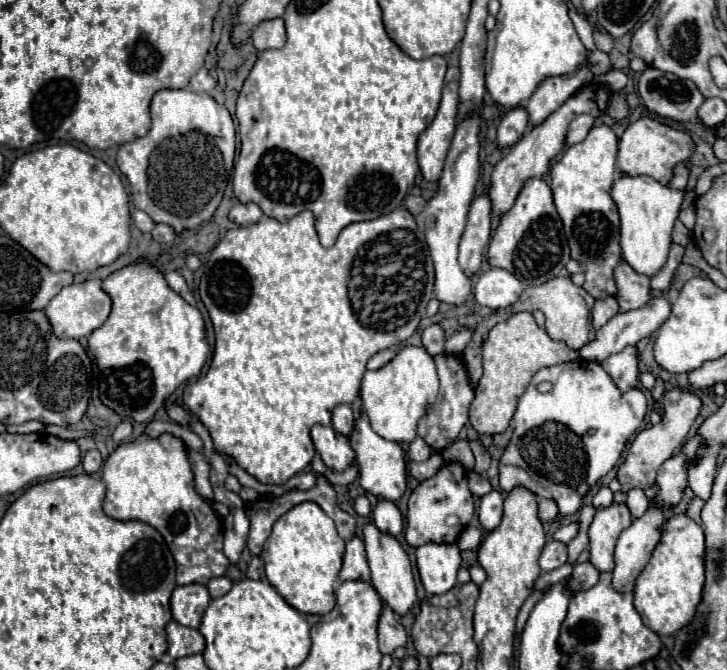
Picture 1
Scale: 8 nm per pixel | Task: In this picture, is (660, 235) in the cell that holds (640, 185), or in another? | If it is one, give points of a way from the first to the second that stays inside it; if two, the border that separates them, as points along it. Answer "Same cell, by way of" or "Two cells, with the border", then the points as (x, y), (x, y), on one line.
Same cell, by way of (651, 216)

